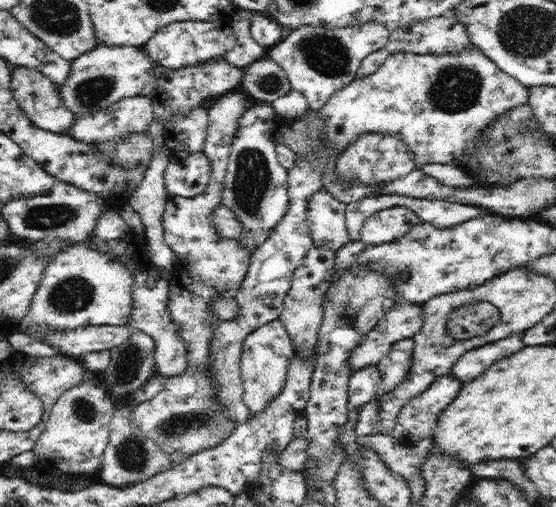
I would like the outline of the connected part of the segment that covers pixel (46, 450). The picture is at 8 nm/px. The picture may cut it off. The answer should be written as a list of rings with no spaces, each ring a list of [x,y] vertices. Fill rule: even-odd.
[[[82,384],[61,395],[53,409],[45,414],[42,434],[31,453],[37,459],[56,463],[60,472],[74,475],[96,473],[101,465],[104,448],[110,436],[110,423],[114,413],[114,398],[105,390]]]

